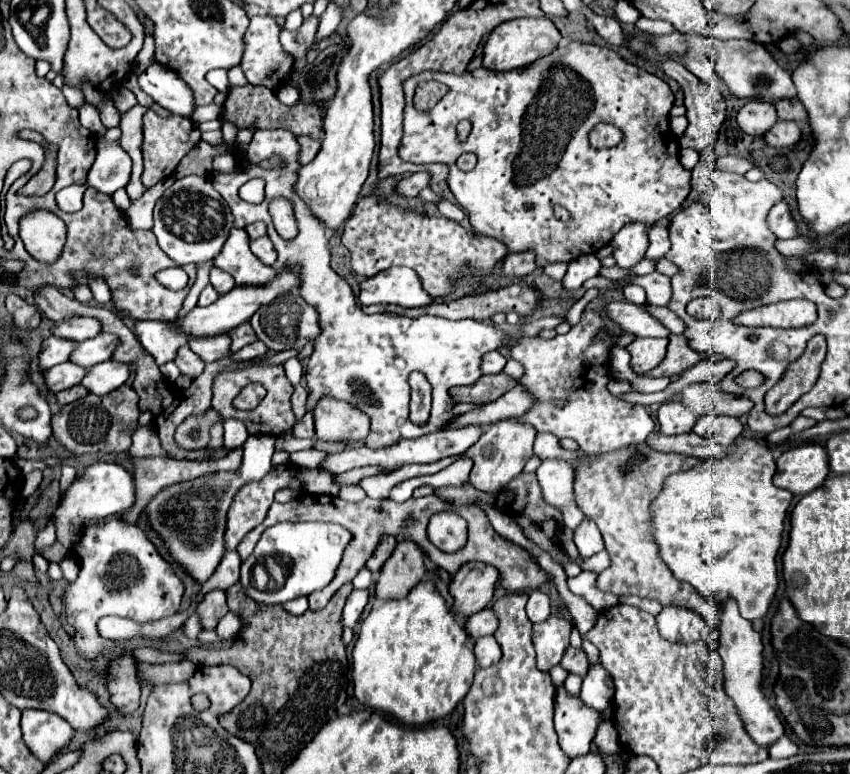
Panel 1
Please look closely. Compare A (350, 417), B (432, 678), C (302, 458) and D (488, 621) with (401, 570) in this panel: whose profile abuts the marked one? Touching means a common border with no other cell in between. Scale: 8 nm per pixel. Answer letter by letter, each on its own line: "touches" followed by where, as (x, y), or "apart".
A: apart
B: touches (405, 595)
C: apart
D: apart

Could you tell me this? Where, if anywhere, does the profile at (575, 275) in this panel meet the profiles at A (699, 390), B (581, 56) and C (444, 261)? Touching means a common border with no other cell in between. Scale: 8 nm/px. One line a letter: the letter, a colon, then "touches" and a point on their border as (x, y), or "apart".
A: apart
B: touches (580, 256)
C: apart

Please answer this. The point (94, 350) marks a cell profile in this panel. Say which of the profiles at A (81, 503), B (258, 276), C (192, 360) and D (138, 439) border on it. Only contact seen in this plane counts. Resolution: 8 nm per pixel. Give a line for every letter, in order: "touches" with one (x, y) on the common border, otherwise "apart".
A: apart
B: apart
C: apart
D: apart

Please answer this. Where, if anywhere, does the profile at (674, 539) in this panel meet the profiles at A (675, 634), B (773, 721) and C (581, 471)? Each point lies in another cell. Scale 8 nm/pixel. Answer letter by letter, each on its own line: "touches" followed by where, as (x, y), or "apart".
A: apart
B: touches (737, 608)
C: touches (657, 547)

